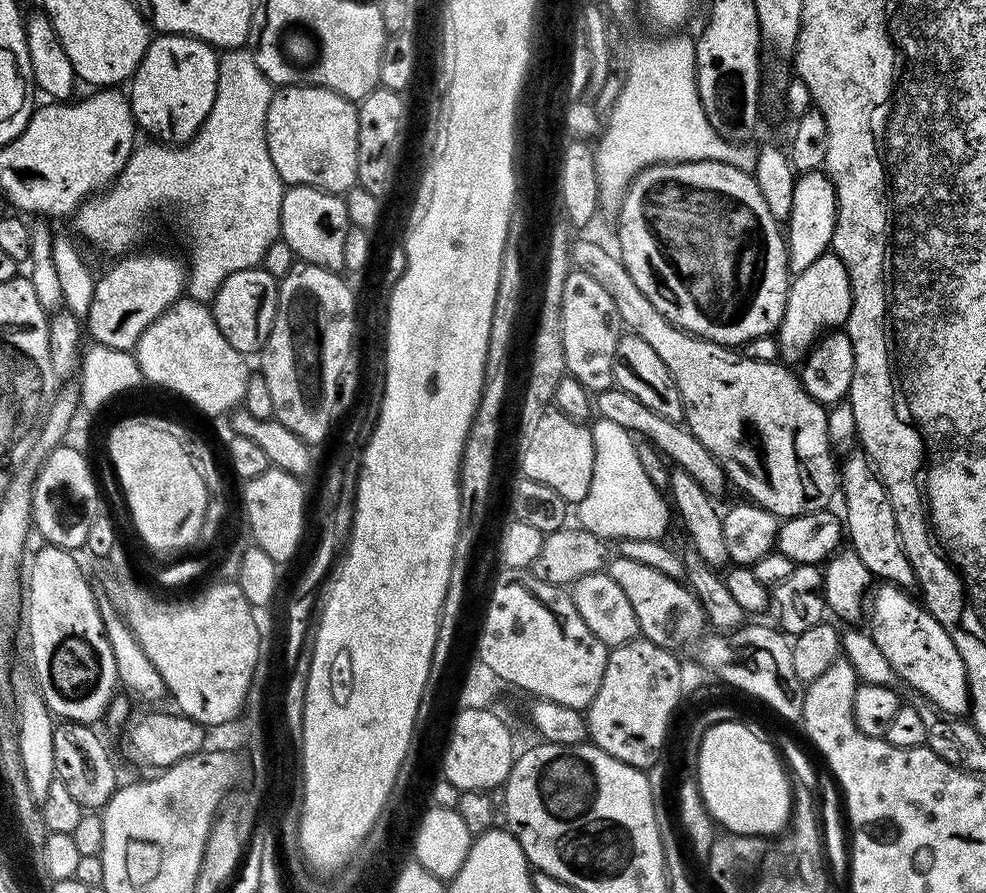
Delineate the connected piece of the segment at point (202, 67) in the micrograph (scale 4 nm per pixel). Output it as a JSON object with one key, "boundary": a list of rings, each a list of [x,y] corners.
{"boundary":[[[173,32],[156,34],[130,81],[132,116],[141,133],[149,132],[156,142],[183,145],[206,122],[218,90],[217,49],[193,36]]]}

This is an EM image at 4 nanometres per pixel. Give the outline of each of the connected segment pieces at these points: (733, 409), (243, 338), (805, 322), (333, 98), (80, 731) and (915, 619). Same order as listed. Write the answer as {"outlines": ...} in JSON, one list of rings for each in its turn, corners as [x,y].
{"outlines":[[[[575,239],[571,243],[571,263],[577,267],[579,271],[590,274],[592,278],[598,280],[602,287],[605,289],[606,294],[609,294],[614,300],[616,315],[619,321],[627,328],[633,335],[642,338],[644,342],[649,343],[654,349],[654,354],[658,354],[658,358],[662,358],[662,362],[666,362],[666,370],[670,370],[670,374],[674,378],[674,382],[678,386],[678,394],[680,395],[681,402],[684,403],[683,419],[686,421],[686,427],[692,431],[698,438],[698,442],[702,442],[702,446],[706,446],[706,450],[710,450],[710,454],[717,462],[724,468],[725,477],[729,481],[732,480],[745,492],[749,501],[755,502],[761,508],[770,510],[775,516],[787,518],[789,516],[801,516],[802,514],[810,514],[811,512],[823,512],[829,507],[828,504],[832,499],[837,499],[838,496],[838,460],[832,457],[834,455],[834,447],[831,441],[828,440],[827,424],[828,412],[825,405],[820,404],[814,398],[810,398],[810,394],[806,394],[804,385],[801,384],[799,375],[795,371],[791,372],[788,367],[780,362],[770,362],[756,360],[754,357],[748,357],[741,354],[739,351],[733,350],[727,345],[714,343],[712,340],[704,340],[698,336],[692,336],[687,332],[677,328],[676,325],[670,323],[661,314],[653,303],[650,302],[638,286],[635,286],[634,280],[630,278],[629,272],[619,260],[619,257],[612,253],[610,254],[604,247],[596,242],[590,240]]],[[[263,266],[238,270],[222,282],[220,289],[210,301],[212,316],[216,319],[218,330],[234,346],[234,350],[245,354],[259,353],[270,338],[270,330],[276,317],[276,294],[278,281],[266,274]]],[[[825,254],[810,262],[806,270],[791,277],[788,286],[784,320],[778,329],[780,356],[785,361],[803,361],[806,353],[820,340],[822,334],[847,325],[851,309],[852,287],[843,262],[835,254]]],[[[309,84],[284,86],[273,95],[270,110],[266,110],[266,146],[270,150],[270,162],[278,170],[285,185],[305,184],[307,188],[320,188],[323,192],[347,193],[356,184],[358,166],[358,118],[357,105],[337,92],[315,88]]],[[[60,722],[54,730],[54,770],[56,778],[66,786],[66,791],[85,810],[103,810],[117,790],[116,764],[100,741],[95,727],[86,724]]],[[[881,583],[875,589],[876,597],[871,597],[870,611],[867,613],[868,624],[874,642],[878,650],[882,650],[882,655],[886,657],[886,662],[902,681],[905,680],[914,691],[923,699],[936,705],[942,712],[947,712],[953,718],[960,718],[969,711],[970,701],[968,699],[968,679],[966,678],[966,666],[962,662],[962,654],[958,654],[958,646],[946,634],[946,630],[940,623],[931,616],[924,607],[923,603],[915,595],[909,594],[905,589],[898,587],[897,584]]]]}

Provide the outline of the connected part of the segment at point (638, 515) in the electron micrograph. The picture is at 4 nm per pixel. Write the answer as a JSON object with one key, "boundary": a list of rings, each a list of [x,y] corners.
{"boundary":[[[599,418],[593,419],[590,427],[596,457],[586,498],[578,502],[579,527],[593,532],[605,542],[619,542],[626,538],[661,539],[668,528],[670,504],[665,493],[660,493],[655,482],[648,477],[648,472],[632,445],[633,437],[626,434],[622,428],[606,426],[605,421]]]}

